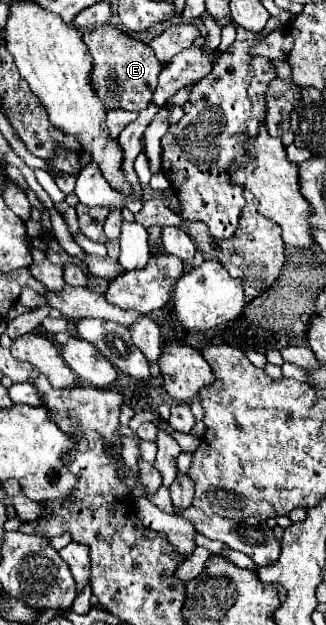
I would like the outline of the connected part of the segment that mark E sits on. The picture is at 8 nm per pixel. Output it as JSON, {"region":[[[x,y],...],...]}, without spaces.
{"region":[[[113,25],[97,27],[95,31],[83,33],[83,43],[93,57],[93,87],[99,93],[107,109],[127,109],[143,111],[157,87],[157,75],[163,65],[157,61],[155,53],[143,41],[135,41]]]}

